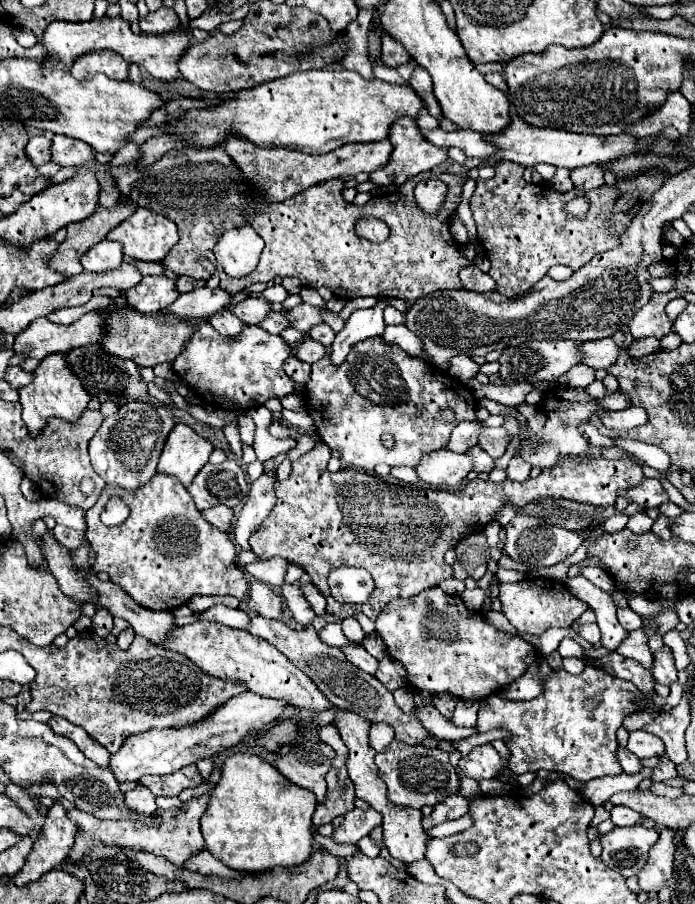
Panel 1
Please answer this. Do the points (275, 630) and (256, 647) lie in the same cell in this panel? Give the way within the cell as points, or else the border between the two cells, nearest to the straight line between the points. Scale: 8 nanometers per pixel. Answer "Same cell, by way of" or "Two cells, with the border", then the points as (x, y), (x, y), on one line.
Two cells, with the border (247, 630), (254, 634), (254, 636), (264, 638), (266, 642), (275, 646), (294, 666), (300, 668), (307, 676)

